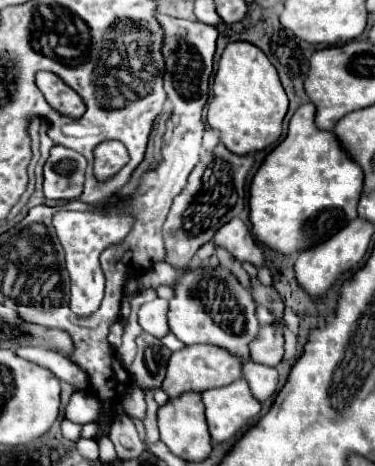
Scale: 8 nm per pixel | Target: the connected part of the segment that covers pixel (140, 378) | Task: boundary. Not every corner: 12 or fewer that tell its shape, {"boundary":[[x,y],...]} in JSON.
{"boundary":[[141,333],[129,369],[141,389],[161,387],[171,351]]}

